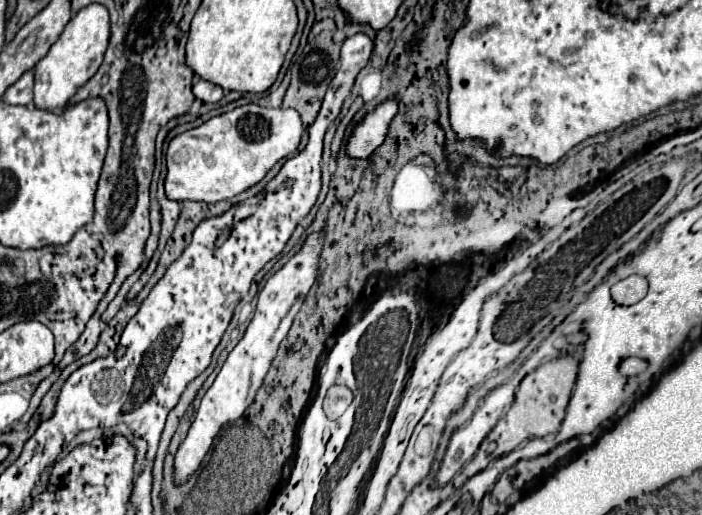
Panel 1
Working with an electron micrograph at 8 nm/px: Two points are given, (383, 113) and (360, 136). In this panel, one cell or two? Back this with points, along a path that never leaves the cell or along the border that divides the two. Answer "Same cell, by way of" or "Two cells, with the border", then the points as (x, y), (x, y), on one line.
Same cell, by way of (371, 124)

